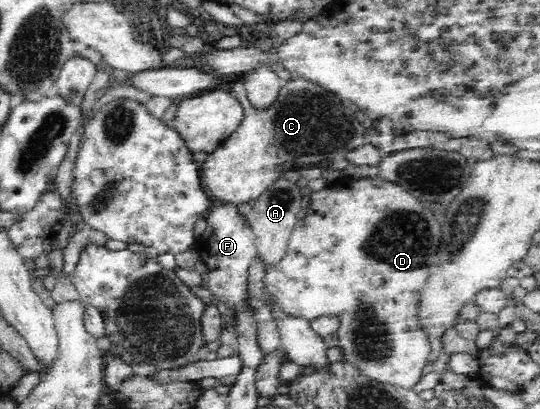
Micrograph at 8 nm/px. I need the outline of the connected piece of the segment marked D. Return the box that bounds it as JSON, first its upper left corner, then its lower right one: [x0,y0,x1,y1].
[263,176,441,389]

